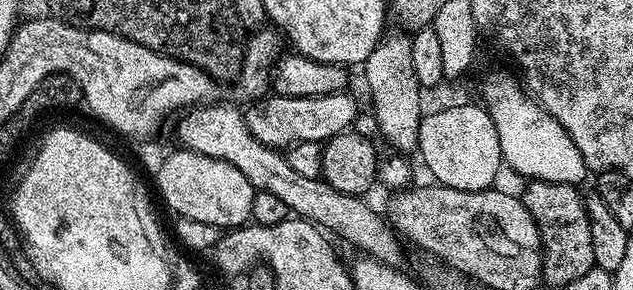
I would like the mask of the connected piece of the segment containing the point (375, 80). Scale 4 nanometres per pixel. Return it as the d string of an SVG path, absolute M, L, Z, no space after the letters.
M388 32L380 41L379 46L374 49L369 55L369 59L364 61L361 66L363 77L367 80L367 85L371 88L371 97L375 100L375 107L373 107L373 114L376 117L378 125L378 132L381 137L384 137L389 144L395 144L396 150L405 151L401 149L414 150L418 146L418 129L419 122L425 114L423 108L423 101L419 98L421 94L421 86L417 75L413 75L413 55L411 54L411 37L403 33Z

